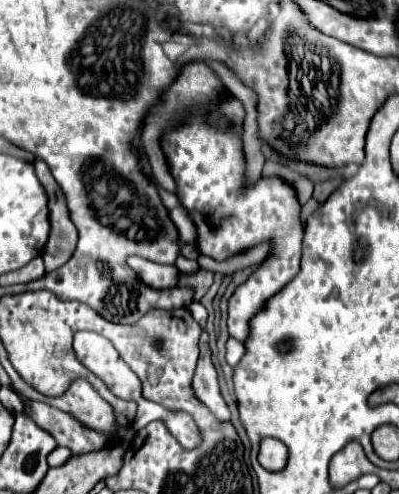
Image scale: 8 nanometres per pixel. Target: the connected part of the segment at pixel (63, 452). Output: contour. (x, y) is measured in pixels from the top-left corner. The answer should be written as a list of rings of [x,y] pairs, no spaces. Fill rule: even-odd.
[[[56,447],[56,449],[48,455],[48,465],[50,465],[50,467],[60,467],[60,465],[64,465],[64,463],[68,461],[70,455],[72,455],[70,449],[66,449],[66,447]]]

